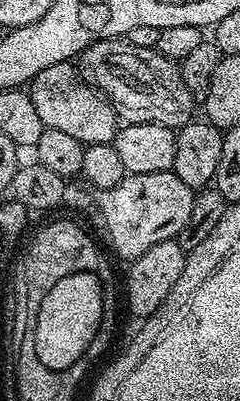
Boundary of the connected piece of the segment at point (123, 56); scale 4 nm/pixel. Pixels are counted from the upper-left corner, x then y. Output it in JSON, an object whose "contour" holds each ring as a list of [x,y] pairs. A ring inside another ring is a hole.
{"contour":[[[129,39],[97,41],[82,50],[76,61],[76,68],[85,81],[93,85],[114,106],[114,112],[123,122],[131,125],[156,123],[177,131],[195,116],[196,99],[188,91],[188,83],[184,83],[181,68],[164,55],[160,55],[157,48],[136,47]]]}

